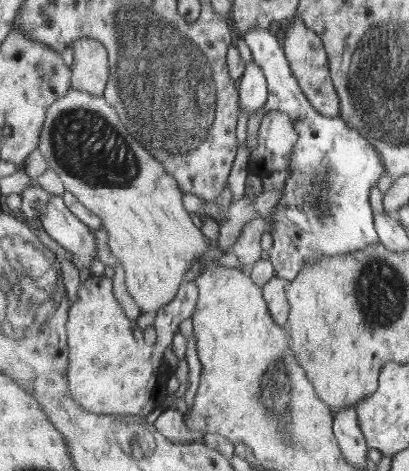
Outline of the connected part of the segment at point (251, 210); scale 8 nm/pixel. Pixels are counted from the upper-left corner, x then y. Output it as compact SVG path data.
M71 88L48 109L44 128L41 128L38 149L45 157L48 168L59 175L65 190L72 192L81 204L101 217L103 228L108 232L109 248L125 270L127 290L133 296L135 304L141 308L141 312L135 317L137 324L145 331L148 326L154 325L157 310L161 310L175 298L191 262L216 248L226 250L232 247L243 227L257 214L267 218L279 203L283 190L263 190L255 199L247 199L244 196L240 200L233 201L230 216L225 224L221 225L219 238L213 246L203 236L203 232L195 224L191 224L191 216L184 202L181 202L181 190L175 184L173 175L165 174L163 166L153 156L149 156L149 152L139 142L131 138L131 134L123 126L124 121L119 120L117 115L116 109L105 100L104 96Z

